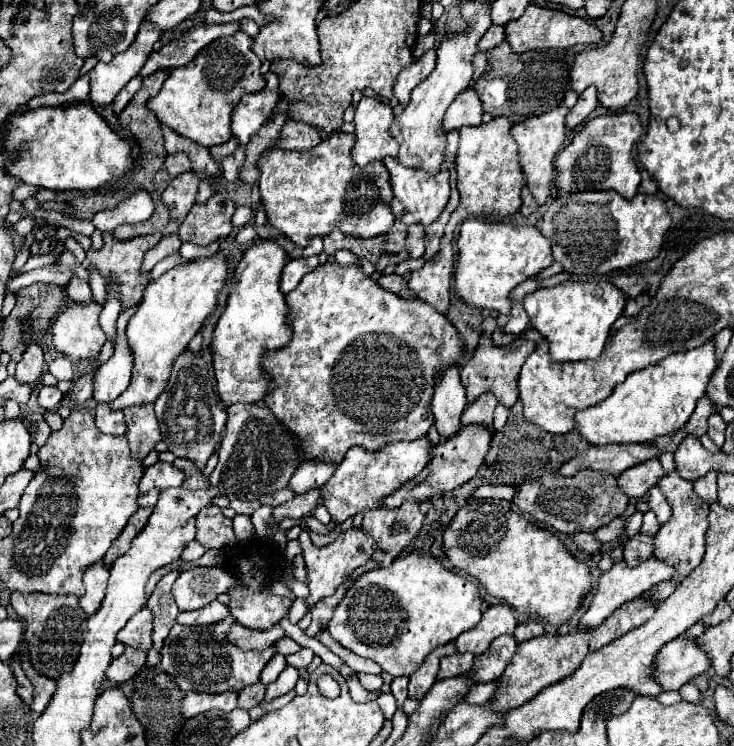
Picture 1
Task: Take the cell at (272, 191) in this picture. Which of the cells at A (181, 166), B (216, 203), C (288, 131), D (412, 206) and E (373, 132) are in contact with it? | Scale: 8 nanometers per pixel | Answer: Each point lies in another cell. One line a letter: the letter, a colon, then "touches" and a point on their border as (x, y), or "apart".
A: apart
B: apart
C: touches (301, 150)
D: touches (391, 188)
E: touches (352, 156)

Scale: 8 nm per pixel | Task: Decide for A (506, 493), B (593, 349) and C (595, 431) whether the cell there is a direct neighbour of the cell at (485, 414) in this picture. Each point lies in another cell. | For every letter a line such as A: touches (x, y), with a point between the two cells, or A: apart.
A: apart
B: apart
C: apart

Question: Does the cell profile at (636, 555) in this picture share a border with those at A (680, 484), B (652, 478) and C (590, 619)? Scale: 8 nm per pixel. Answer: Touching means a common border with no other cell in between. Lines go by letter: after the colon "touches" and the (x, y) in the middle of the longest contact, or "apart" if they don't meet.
A: touches (653, 545)
B: apart
C: touches (636, 564)

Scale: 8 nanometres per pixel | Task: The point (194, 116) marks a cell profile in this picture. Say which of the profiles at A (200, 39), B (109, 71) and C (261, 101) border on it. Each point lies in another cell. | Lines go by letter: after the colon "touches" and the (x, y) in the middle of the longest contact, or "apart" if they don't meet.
A: touches (203, 49)
B: apart
C: touches (239, 101)

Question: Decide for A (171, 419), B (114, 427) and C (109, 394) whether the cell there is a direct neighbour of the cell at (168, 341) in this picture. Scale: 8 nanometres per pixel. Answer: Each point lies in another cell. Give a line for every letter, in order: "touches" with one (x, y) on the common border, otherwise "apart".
A: touches (169, 375)
B: touches (114, 409)
C: touches (132, 356)

